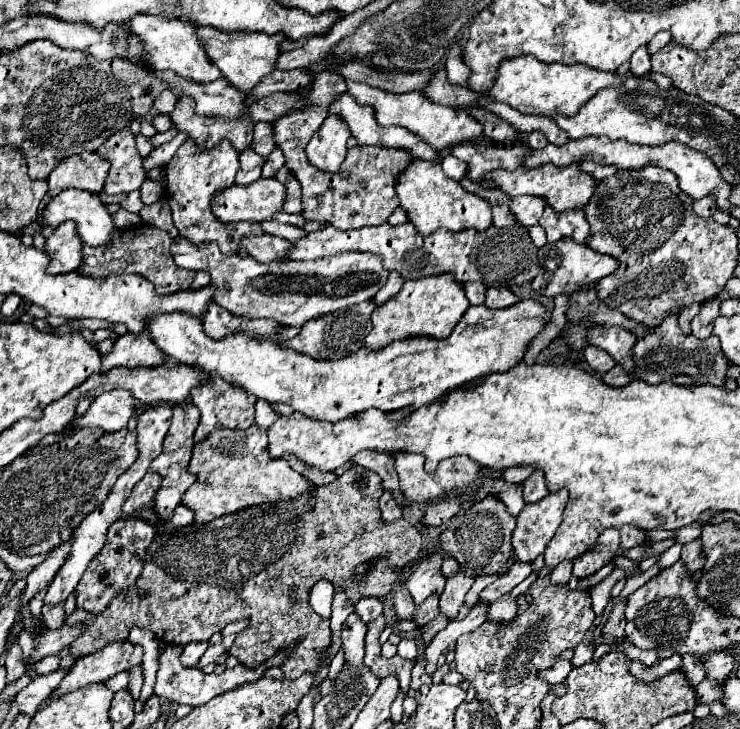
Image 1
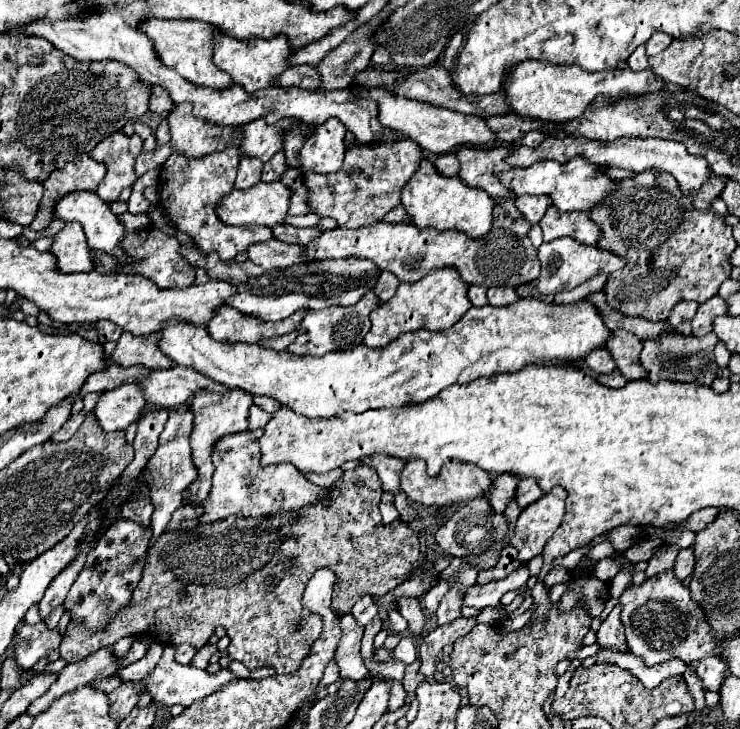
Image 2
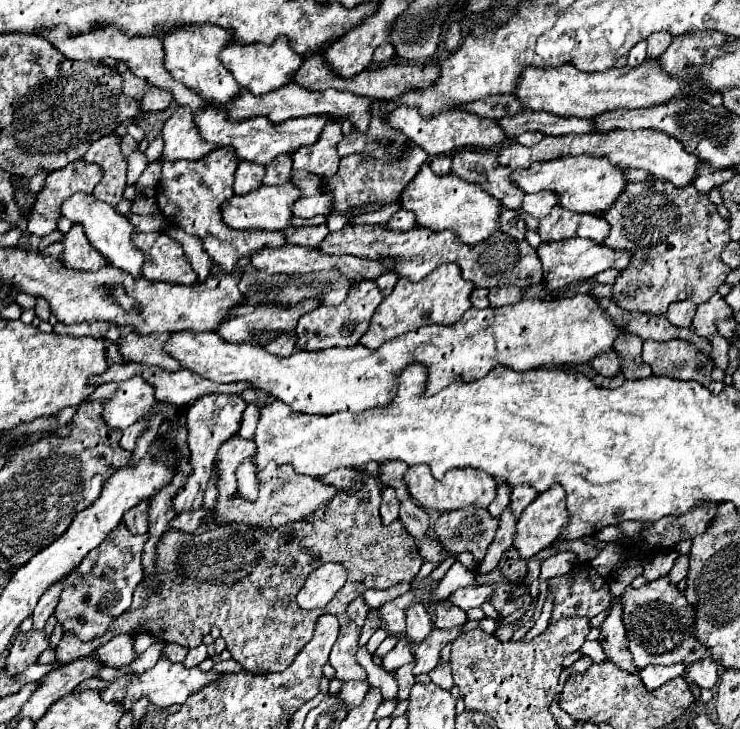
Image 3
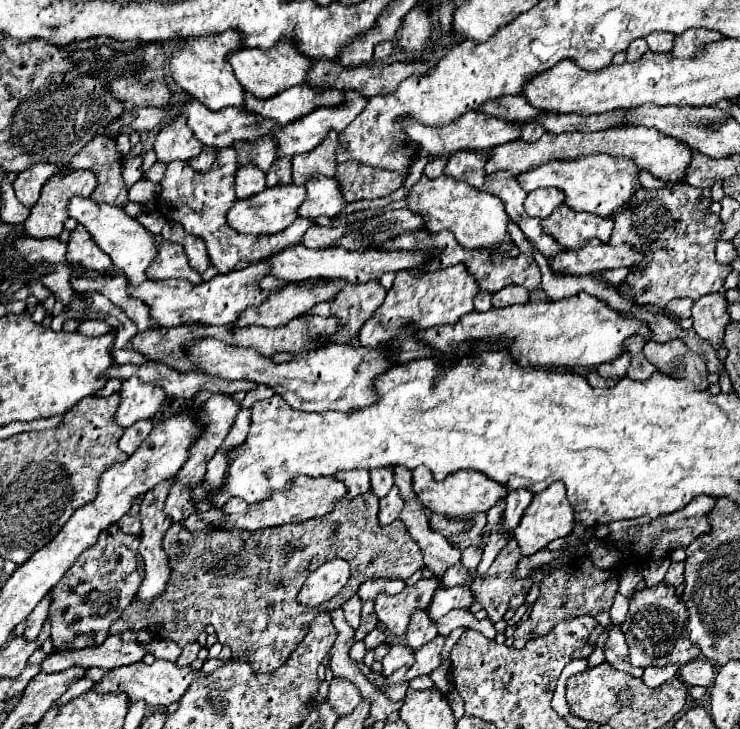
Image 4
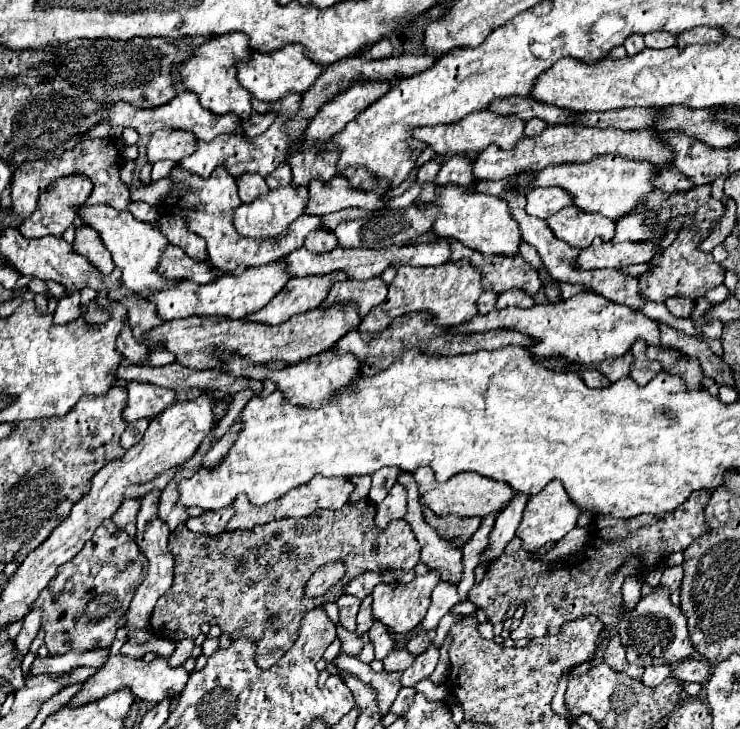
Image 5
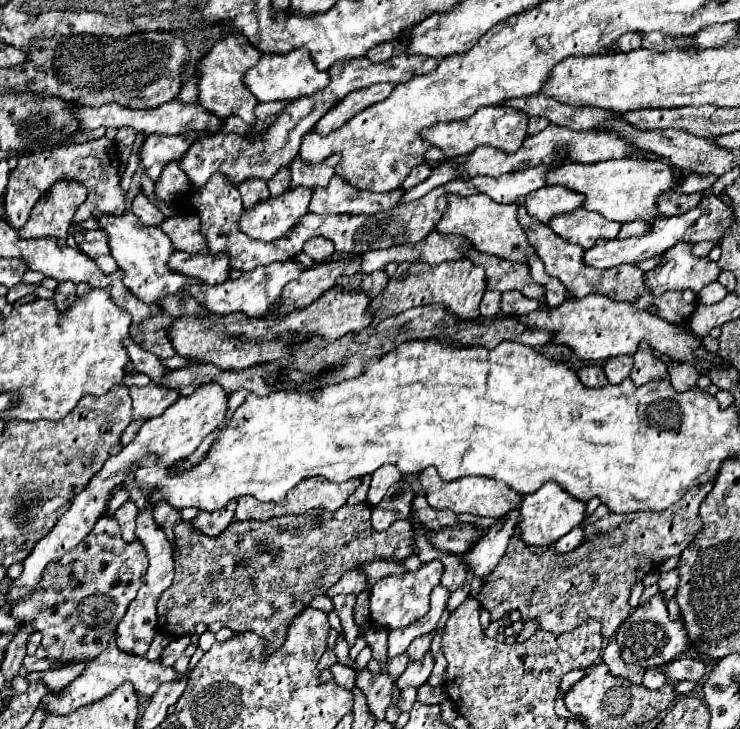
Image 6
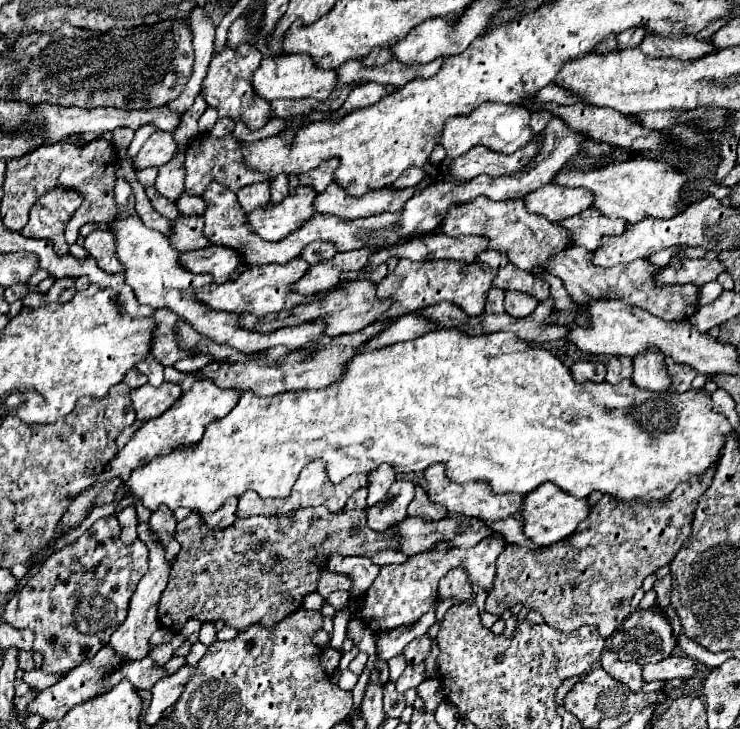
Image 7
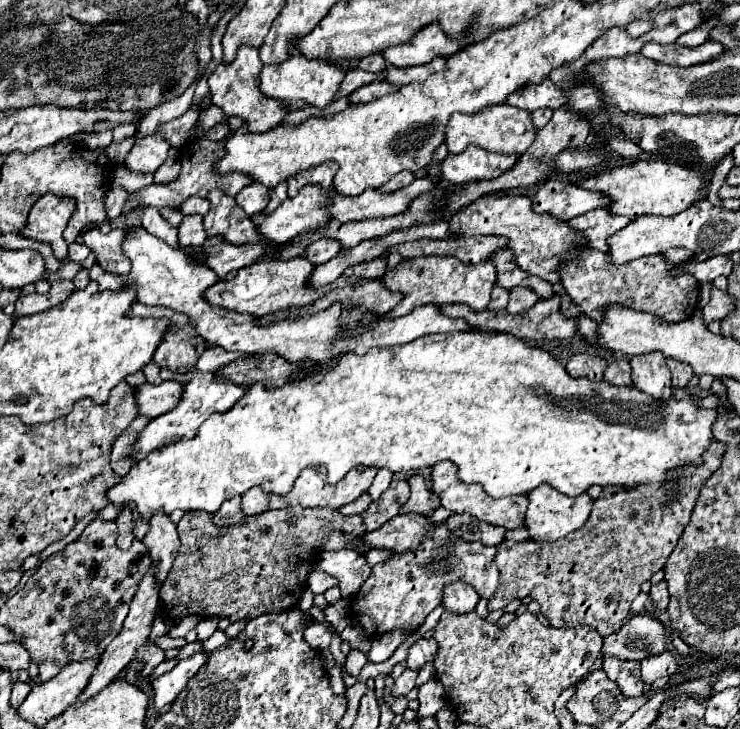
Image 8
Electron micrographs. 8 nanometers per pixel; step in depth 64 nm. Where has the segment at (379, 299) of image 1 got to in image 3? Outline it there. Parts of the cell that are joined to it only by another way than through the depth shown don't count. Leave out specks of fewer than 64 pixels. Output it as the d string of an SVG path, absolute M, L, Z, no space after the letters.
M386 272L386 274L382 274L376 282L378 282L378 288L388 296L388 294L392 292L396 280L398 280L398 274L396 274L396 272Z

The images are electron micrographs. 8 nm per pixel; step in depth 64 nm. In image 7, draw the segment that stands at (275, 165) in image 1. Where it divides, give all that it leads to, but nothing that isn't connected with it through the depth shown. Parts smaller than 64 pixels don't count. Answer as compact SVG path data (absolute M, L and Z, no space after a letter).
M276 176L276 180L270 182L270 202L272 204L278 204L282 202L286 196L288 196L288 178L286 176Z

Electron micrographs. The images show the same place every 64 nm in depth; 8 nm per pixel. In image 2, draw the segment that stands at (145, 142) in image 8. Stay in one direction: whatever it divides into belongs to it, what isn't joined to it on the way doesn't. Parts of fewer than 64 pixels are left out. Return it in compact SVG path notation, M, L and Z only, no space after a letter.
M186 102L174 106L174 110L168 114L168 126L172 152L186 158L202 158L210 152L224 150L226 146L238 146L230 136L232 128L206 124L206 120L192 116L192 104Z

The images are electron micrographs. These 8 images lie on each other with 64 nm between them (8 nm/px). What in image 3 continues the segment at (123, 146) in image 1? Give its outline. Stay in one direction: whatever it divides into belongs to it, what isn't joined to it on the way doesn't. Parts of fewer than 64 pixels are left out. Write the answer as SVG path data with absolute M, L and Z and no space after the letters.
M110 134L92 142L92 148L82 156L86 164L98 164L104 172L96 186L96 200L116 206L124 196L126 188L126 158L120 154L120 138Z

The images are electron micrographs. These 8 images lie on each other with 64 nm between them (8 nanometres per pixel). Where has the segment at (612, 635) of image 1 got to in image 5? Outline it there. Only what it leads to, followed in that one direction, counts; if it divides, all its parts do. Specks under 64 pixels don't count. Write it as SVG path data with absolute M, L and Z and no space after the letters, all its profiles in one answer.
M614 636L614 638L608 642L608 646L606 646L606 650L604 650L604 660L606 660L606 662L610 664L610 668L616 670L616 672L624 672L624 674L628 674L628 676L632 676L632 678L636 678L636 680L642 678L642 670L644 670L644 668L628 664L628 660L626 660L626 656L624 656L624 646L620 644L620 638L618 638L618 636Z

